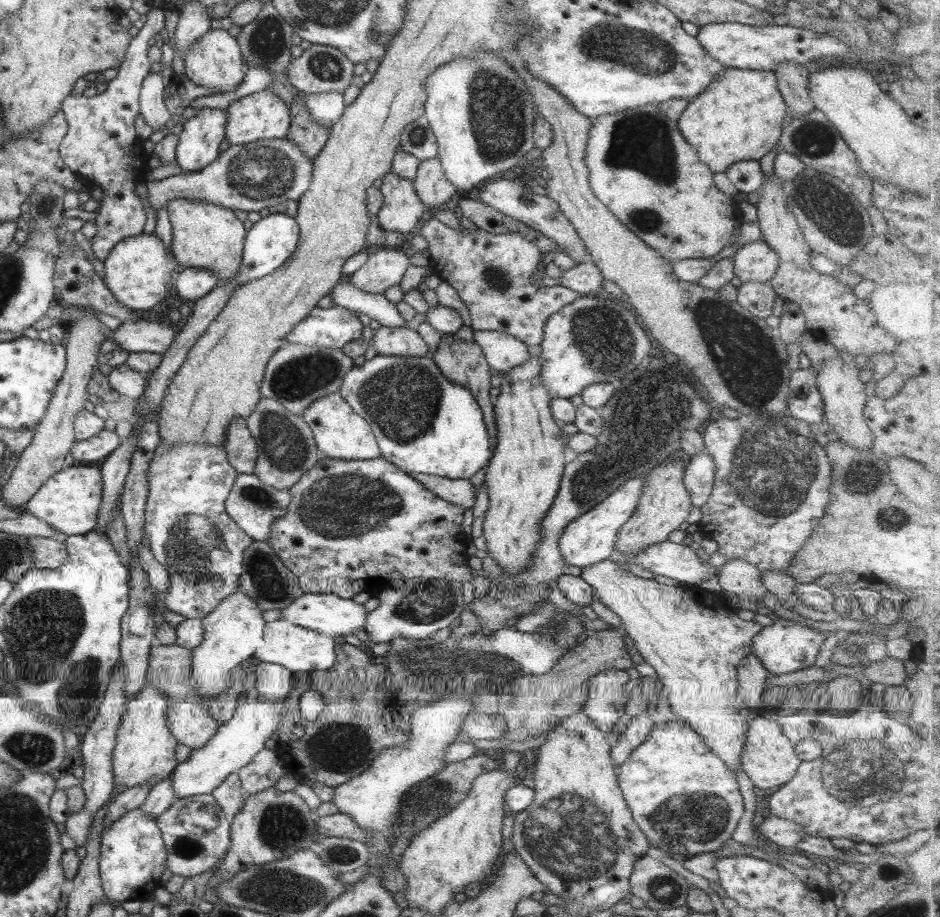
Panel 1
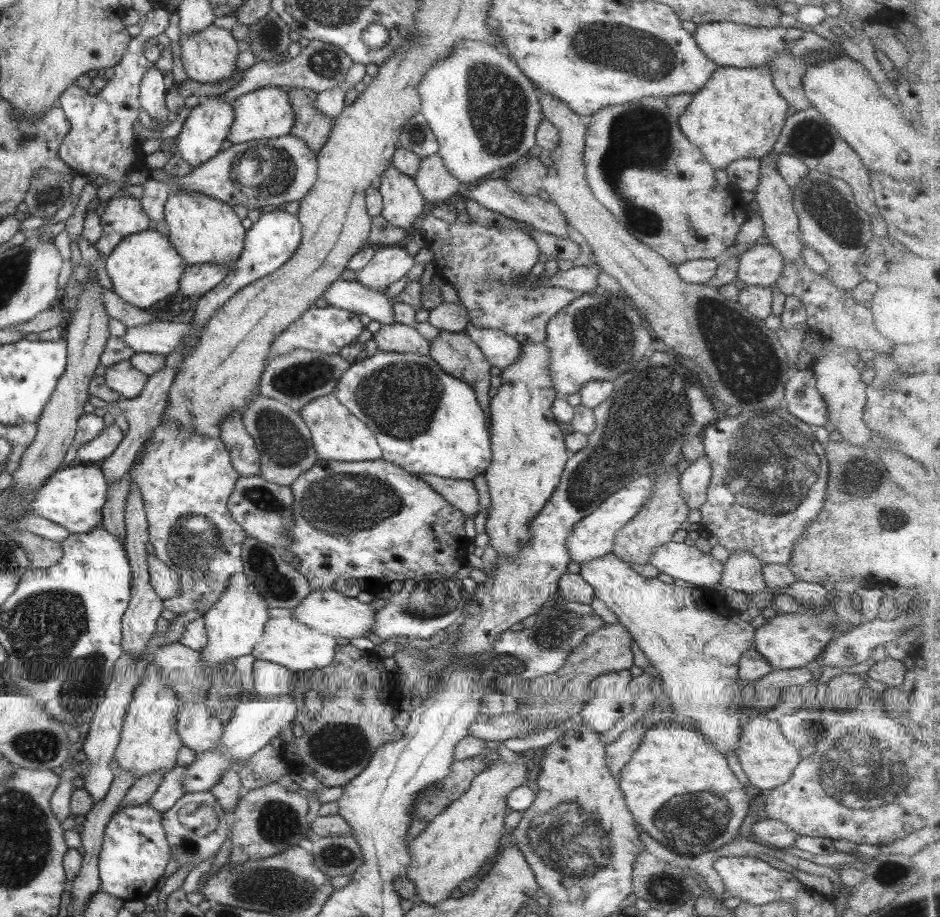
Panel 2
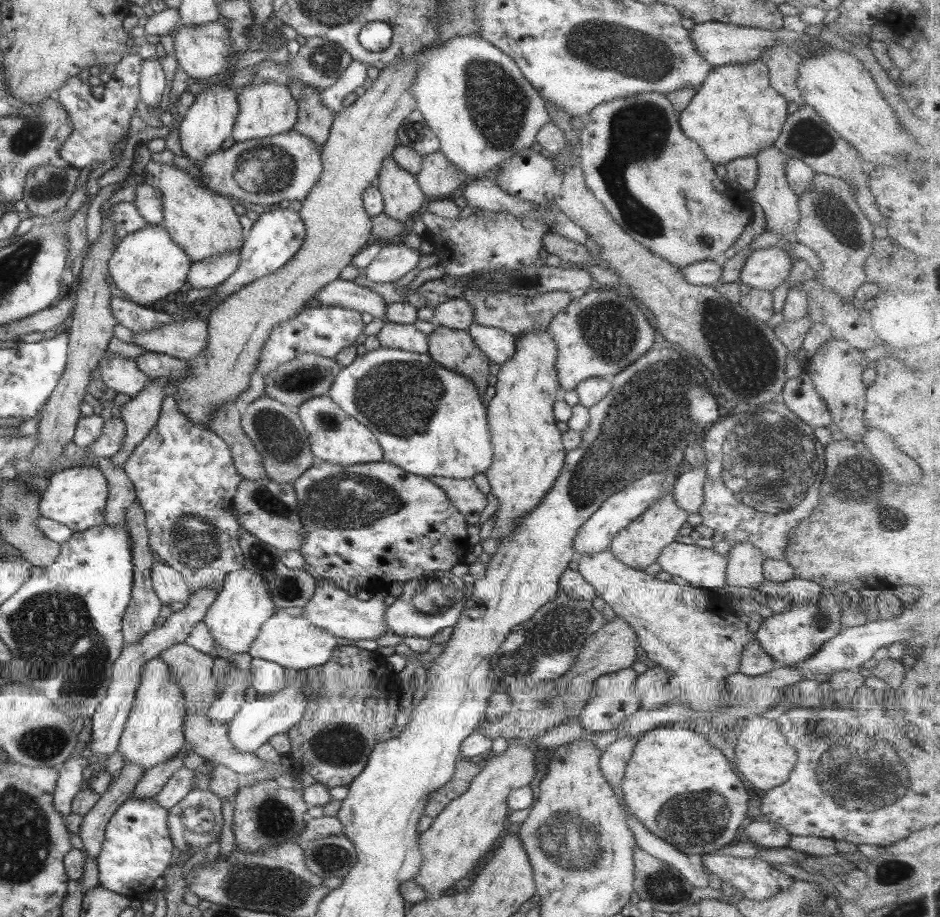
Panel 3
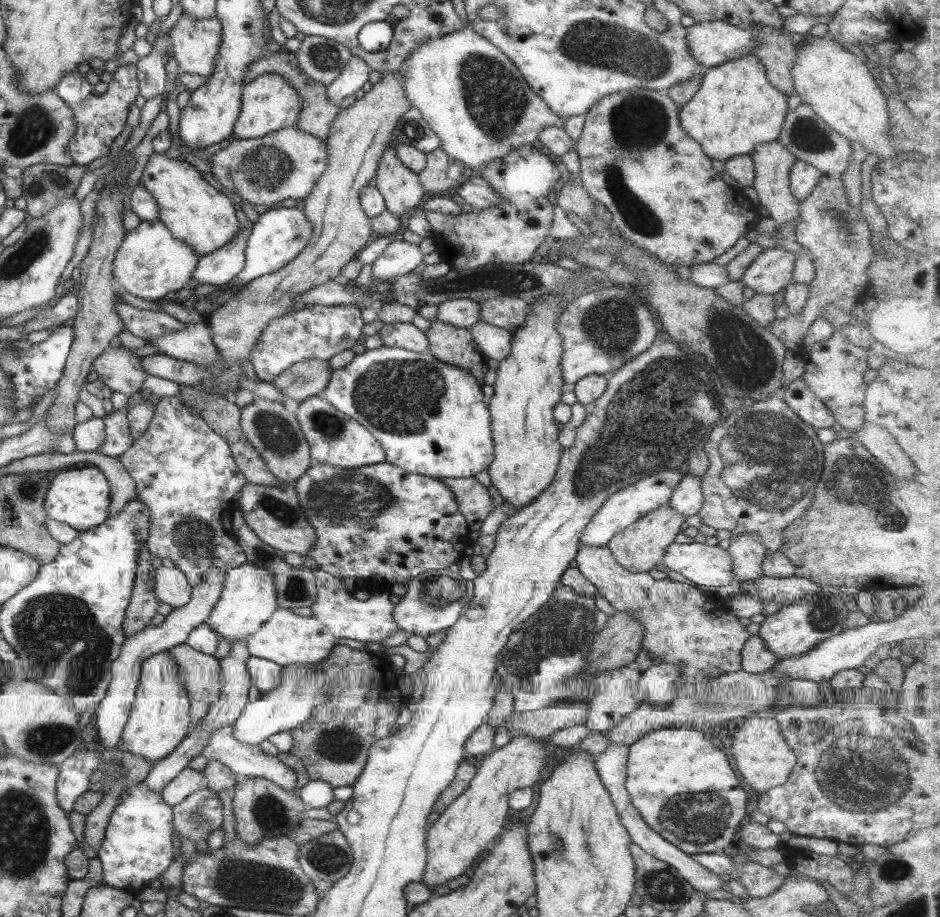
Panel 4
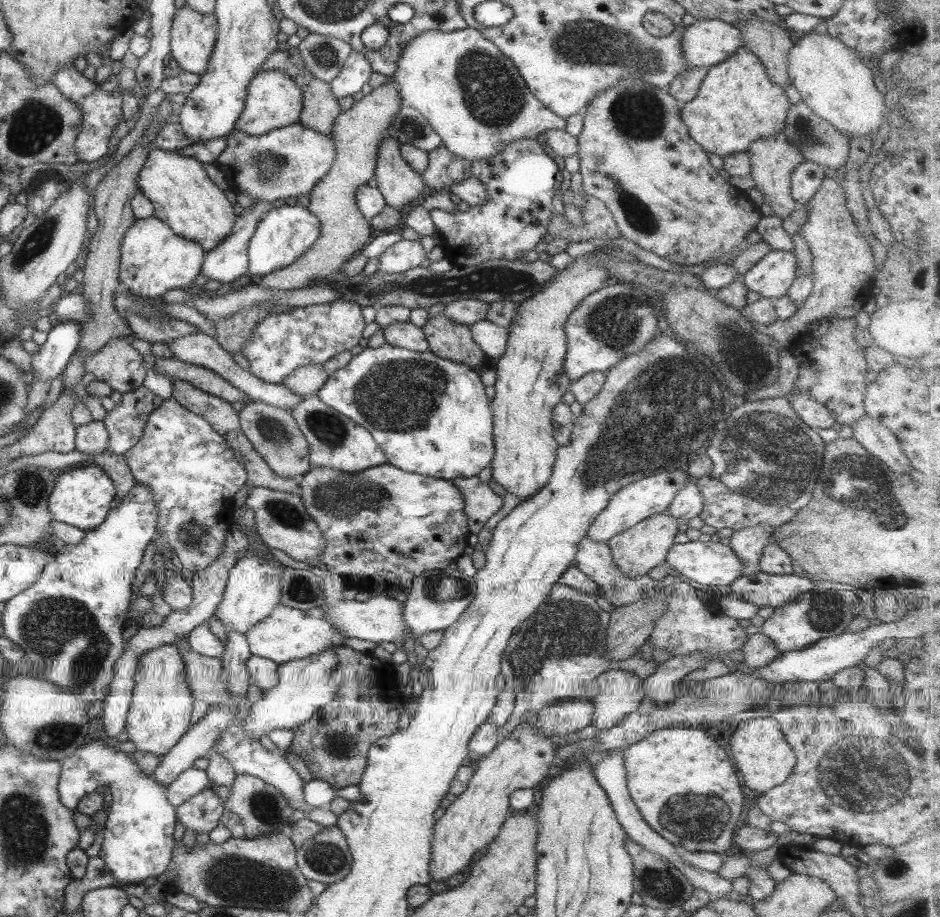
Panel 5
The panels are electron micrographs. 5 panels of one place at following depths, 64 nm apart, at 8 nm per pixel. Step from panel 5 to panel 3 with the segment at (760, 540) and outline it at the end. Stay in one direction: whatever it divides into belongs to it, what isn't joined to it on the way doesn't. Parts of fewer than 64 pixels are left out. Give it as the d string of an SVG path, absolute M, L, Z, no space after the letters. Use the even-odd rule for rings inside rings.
M737 542L730 546L727 552L727 567L725 567L725 585L737 588L751 588L756 592L763 582L762 564L765 556L761 550L747 542Z

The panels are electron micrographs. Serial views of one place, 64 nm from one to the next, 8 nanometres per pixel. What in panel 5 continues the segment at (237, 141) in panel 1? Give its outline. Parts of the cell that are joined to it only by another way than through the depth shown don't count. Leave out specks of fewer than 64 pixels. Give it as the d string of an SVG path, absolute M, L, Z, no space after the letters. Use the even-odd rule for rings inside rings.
M263 70L253 76L247 87L245 106L235 121L234 130L253 137L266 134L269 130L298 122L302 109L302 92L281 70Z

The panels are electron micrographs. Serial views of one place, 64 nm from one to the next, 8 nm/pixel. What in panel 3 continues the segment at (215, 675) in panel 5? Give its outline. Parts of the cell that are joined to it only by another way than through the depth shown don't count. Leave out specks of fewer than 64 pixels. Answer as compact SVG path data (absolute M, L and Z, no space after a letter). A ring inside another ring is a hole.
M181 643L169 646L158 658L167 666L168 676L181 690L182 698L188 705L193 702L210 705L216 700L213 691L215 676L211 670L214 657Z

